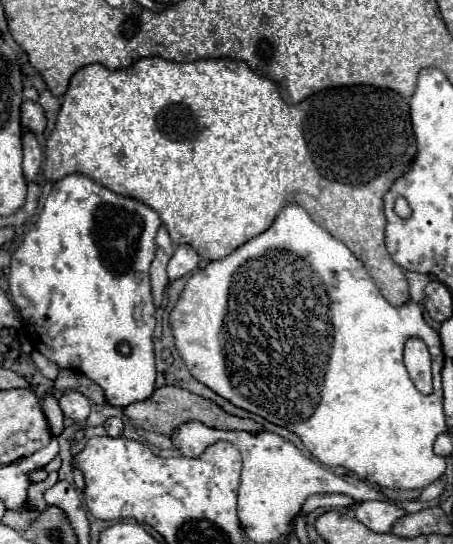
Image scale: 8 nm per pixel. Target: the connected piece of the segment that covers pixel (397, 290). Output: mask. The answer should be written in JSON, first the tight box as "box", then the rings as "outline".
{"box":[44,58,416,306],"outline":[[[142,58],[142,60],[138,60],[132,66],[122,68],[122,70],[108,70],[102,64],[88,64],[88,66],[80,68],[70,78],[70,86],[63,96],[58,120],[56,120],[55,128],[52,130],[48,142],[46,142],[44,178],[50,182],[56,182],[68,174],[86,174],[94,182],[110,188],[112,192],[116,192],[120,196],[130,196],[134,200],[148,204],[150,208],[154,208],[158,212],[162,224],[168,228],[170,238],[176,246],[178,244],[190,244],[206,260],[226,258],[238,246],[242,246],[244,242],[248,242],[254,236],[268,230],[268,226],[272,226],[274,218],[278,216],[278,212],[284,206],[300,204],[302,208],[308,210],[308,214],[312,216],[312,220],[316,224],[320,224],[324,230],[328,230],[334,238],[342,240],[354,252],[354,256],[358,260],[362,260],[368,270],[372,270],[368,274],[378,284],[382,296],[390,304],[400,306],[400,304],[410,300],[410,294],[408,294],[408,282],[404,278],[402,268],[392,262],[392,258],[384,246],[386,218],[382,212],[382,198],[388,192],[388,188],[392,186],[392,182],[408,170],[414,156],[416,156],[416,140],[414,140],[414,132],[410,126],[408,102],[392,90],[380,90],[374,86],[332,88],[332,90],[324,90],[322,94],[314,94],[296,106],[288,106],[280,98],[278,86],[272,80],[252,72],[250,66],[243,61],[236,62],[228,58],[220,58],[220,60],[196,60],[196,62],[182,62],[180,64],[180,62],[170,62],[164,58]]]}

